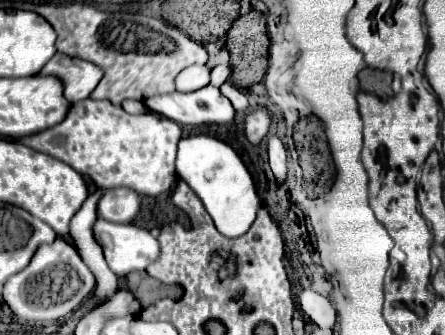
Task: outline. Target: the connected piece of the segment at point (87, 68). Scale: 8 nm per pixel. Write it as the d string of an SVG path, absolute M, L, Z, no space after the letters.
M58 52L42 68L40 74L58 76L64 84L64 96L70 104L88 98L104 76L104 72L96 64L80 60L80 58L70 58L66 54L58 54Z

